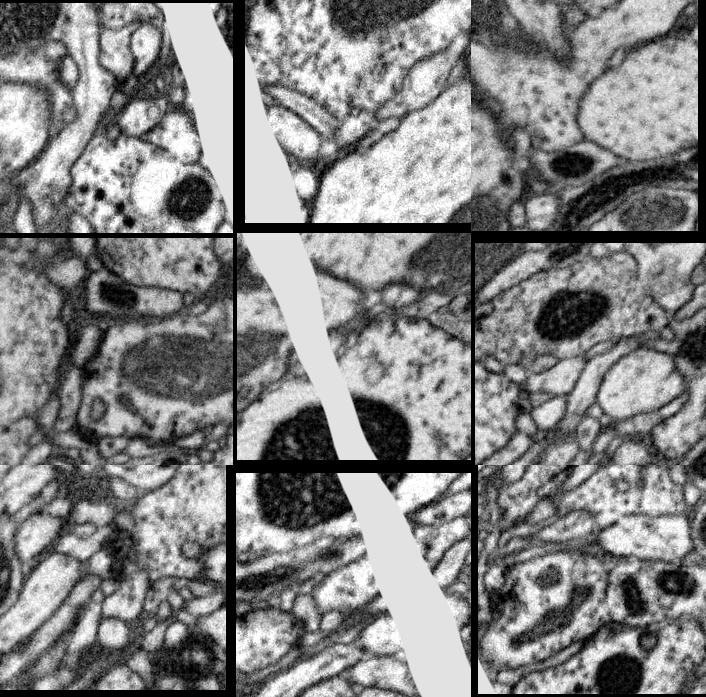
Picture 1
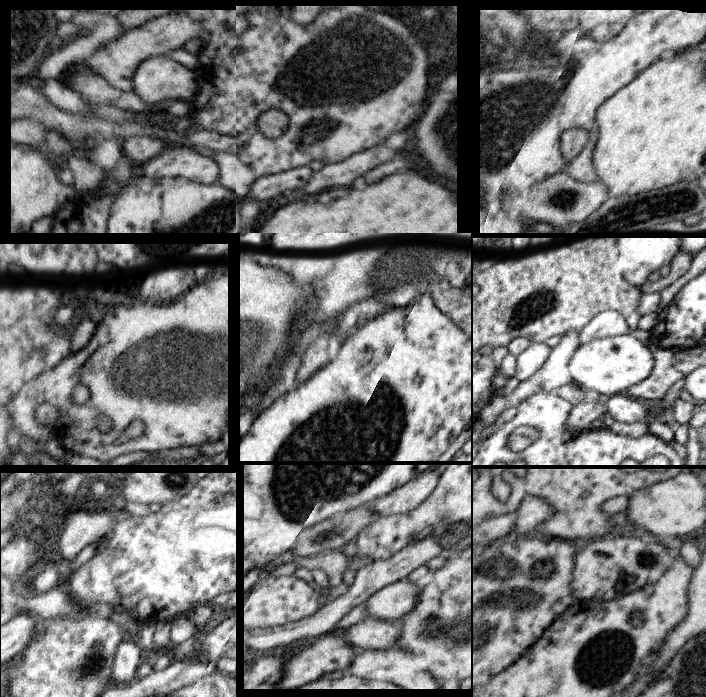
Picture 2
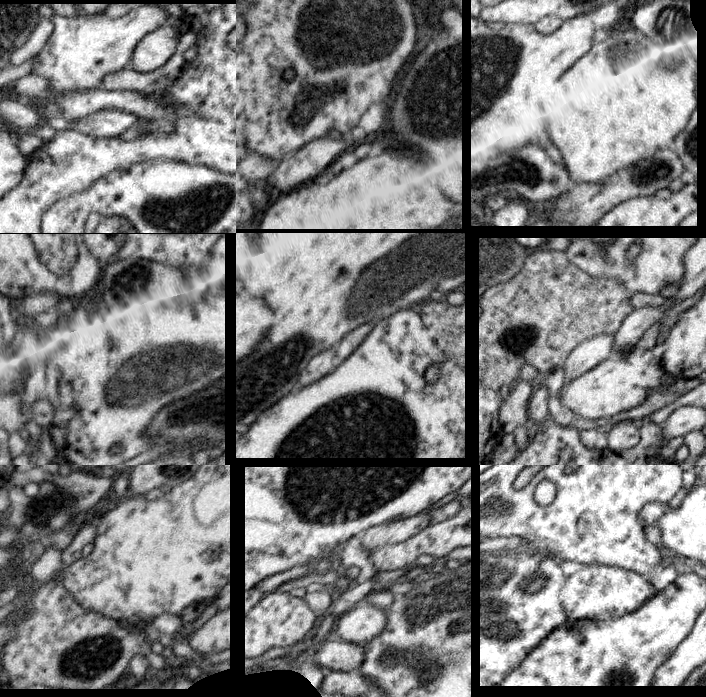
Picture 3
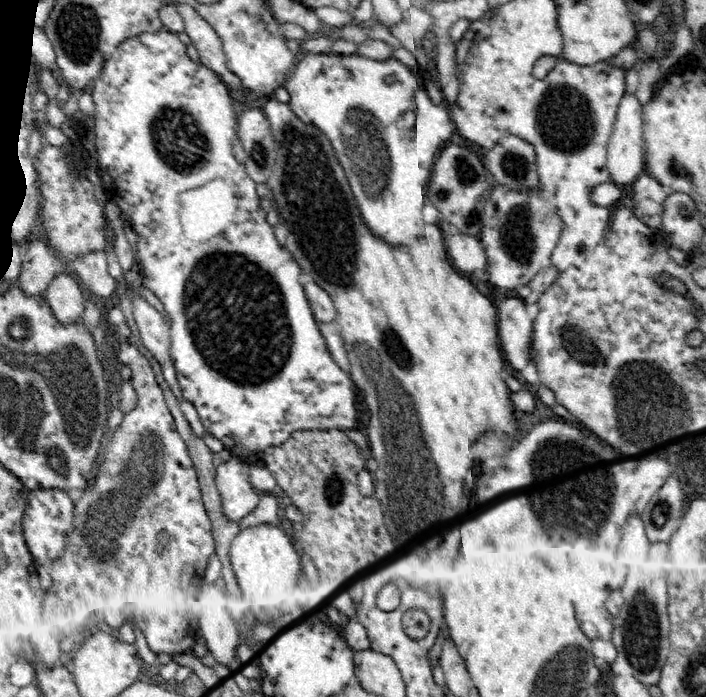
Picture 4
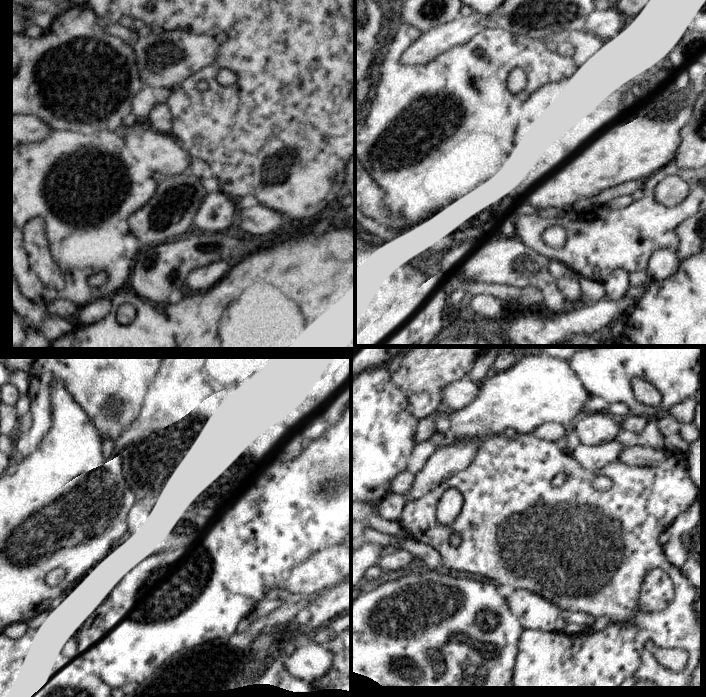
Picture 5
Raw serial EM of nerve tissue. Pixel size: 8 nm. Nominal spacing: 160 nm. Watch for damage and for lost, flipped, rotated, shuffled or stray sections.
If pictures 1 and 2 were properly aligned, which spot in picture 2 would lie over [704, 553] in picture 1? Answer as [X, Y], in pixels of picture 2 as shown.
[700, 521]

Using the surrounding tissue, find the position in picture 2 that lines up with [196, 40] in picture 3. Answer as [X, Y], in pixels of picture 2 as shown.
[199, 80]

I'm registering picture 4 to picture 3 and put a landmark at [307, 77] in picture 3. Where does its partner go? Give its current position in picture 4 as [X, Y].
[614, 362]

